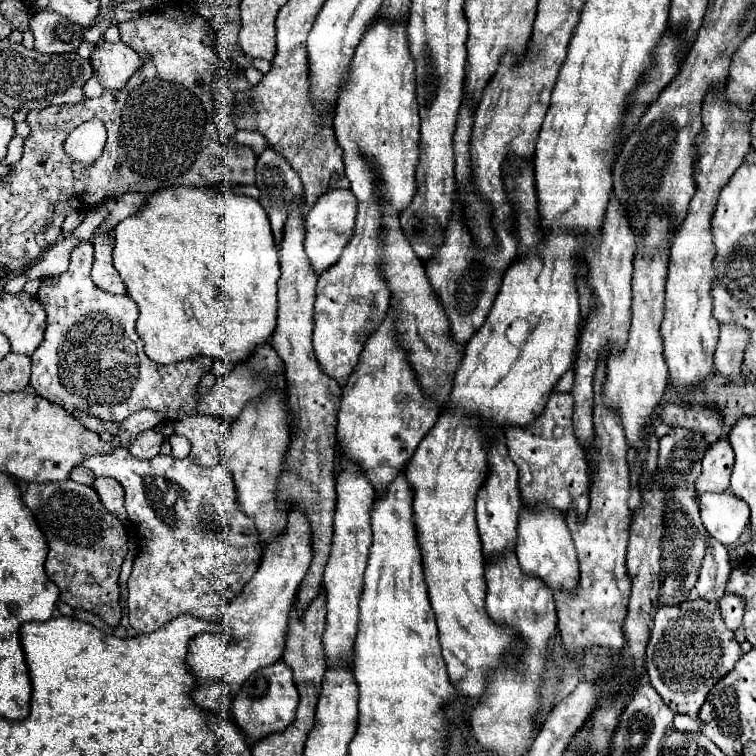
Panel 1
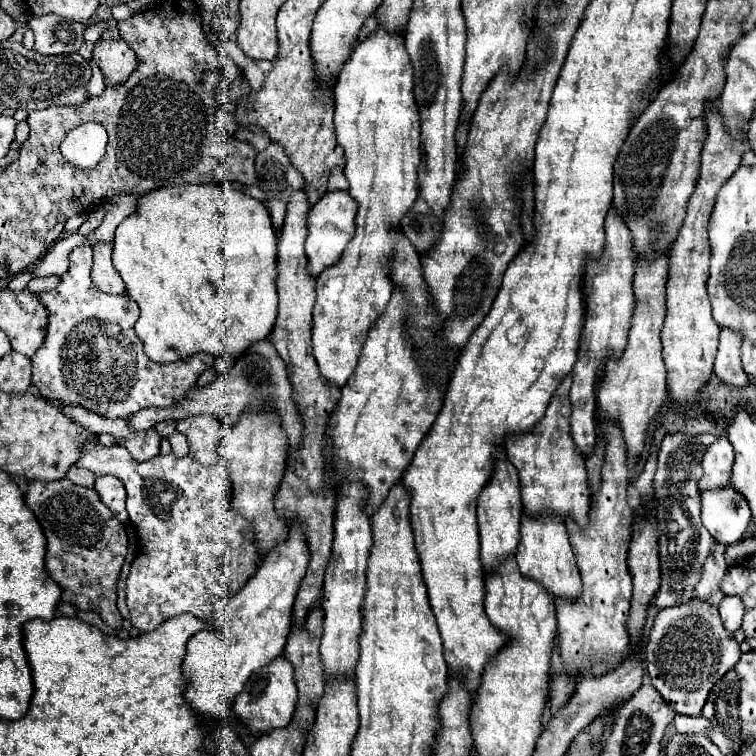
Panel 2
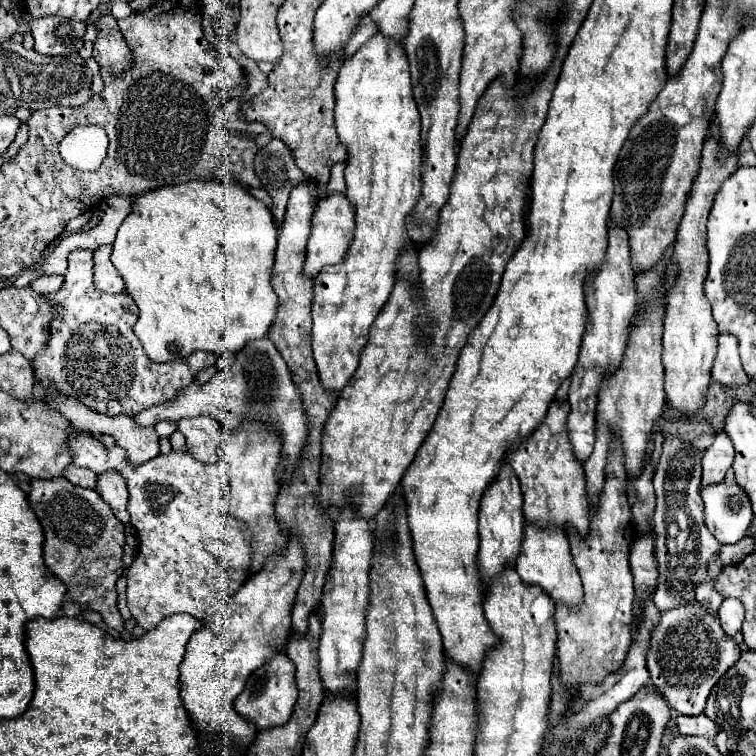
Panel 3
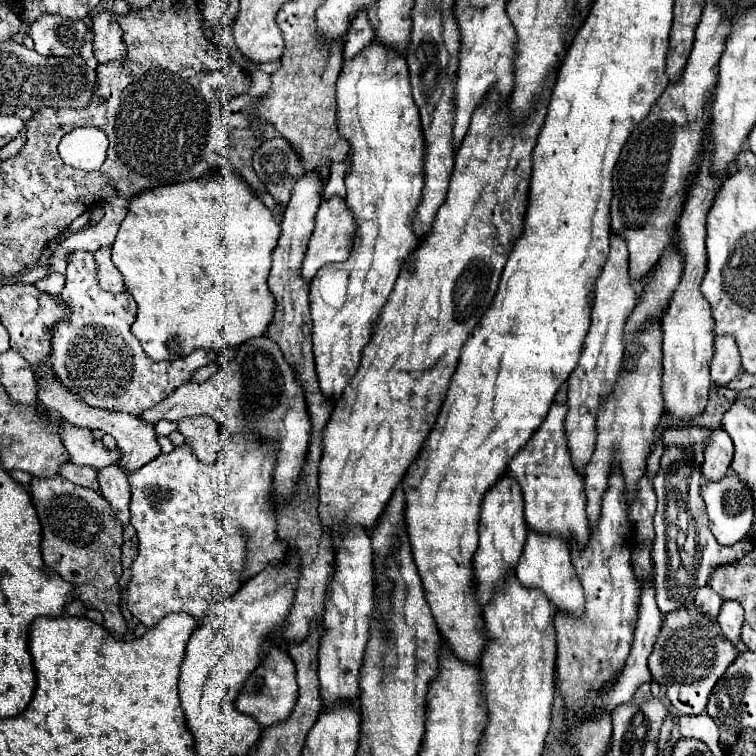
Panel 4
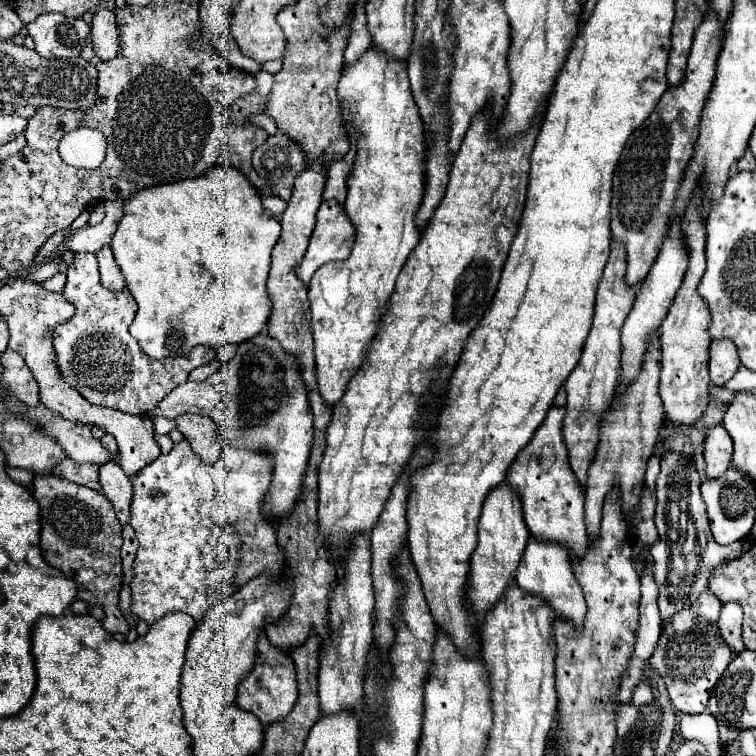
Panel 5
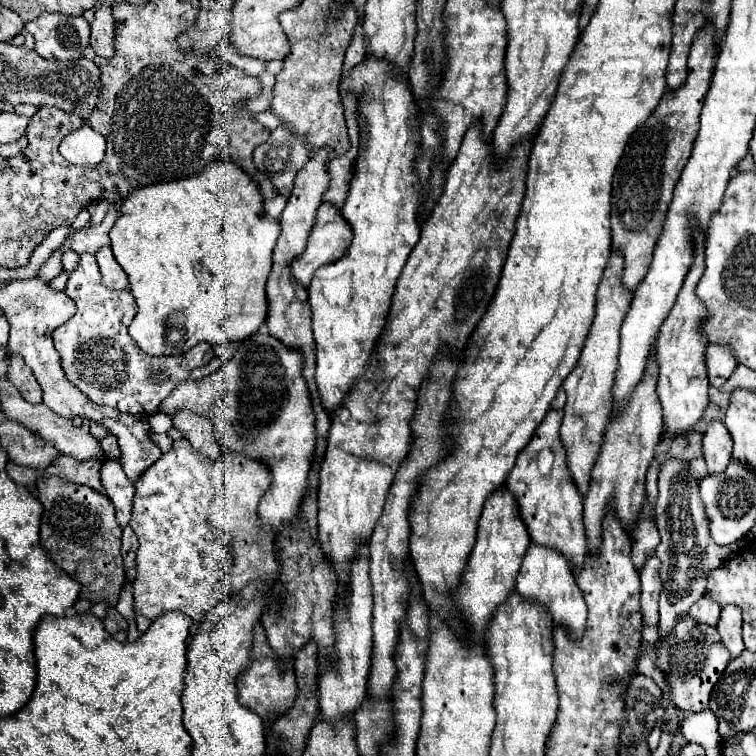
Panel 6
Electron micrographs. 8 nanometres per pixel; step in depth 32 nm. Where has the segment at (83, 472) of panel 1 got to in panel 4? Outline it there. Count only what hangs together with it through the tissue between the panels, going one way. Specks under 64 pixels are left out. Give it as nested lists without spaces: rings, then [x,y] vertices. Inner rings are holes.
[[[68,462],[60,468],[60,476],[74,482],[74,484],[78,484],[78,486],[98,490],[98,478],[96,478],[98,472],[92,470],[90,466],[76,466],[76,464]]]

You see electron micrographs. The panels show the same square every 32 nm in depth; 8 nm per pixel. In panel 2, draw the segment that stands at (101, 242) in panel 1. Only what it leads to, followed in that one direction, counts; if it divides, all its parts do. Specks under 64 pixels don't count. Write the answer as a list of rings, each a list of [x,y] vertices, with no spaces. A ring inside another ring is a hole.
[[[98,242],[94,246],[92,282],[96,288],[108,294],[124,294],[124,282],[118,270],[112,266],[112,242]]]

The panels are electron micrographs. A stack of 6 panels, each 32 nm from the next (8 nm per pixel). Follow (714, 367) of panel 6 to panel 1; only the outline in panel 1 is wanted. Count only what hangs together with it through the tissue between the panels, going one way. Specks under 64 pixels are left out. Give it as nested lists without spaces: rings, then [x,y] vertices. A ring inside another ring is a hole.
[[[720,324],[720,338],[714,352],[714,366],[722,376],[732,378],[736,384],[742,384],[742,356],[748,342],[748,330],[736,324]]]

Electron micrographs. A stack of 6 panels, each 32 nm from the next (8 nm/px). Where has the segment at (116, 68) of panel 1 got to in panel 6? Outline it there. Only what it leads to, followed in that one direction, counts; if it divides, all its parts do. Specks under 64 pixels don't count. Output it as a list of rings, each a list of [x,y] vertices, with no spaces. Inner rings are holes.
[[[104,4],[96,10],[96,18],[92,22],[90,46],[102,58],[114,56],[114,16],[112,16],[112,8],[108,4]]]

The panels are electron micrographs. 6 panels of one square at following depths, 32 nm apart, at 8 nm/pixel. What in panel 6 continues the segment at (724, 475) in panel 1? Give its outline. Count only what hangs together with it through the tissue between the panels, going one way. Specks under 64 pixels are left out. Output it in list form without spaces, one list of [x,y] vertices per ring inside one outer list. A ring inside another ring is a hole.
[[[710,422],[704,432],[704,458],[708,474],[722,474],[732,460],[732,436],[722,422]]]

